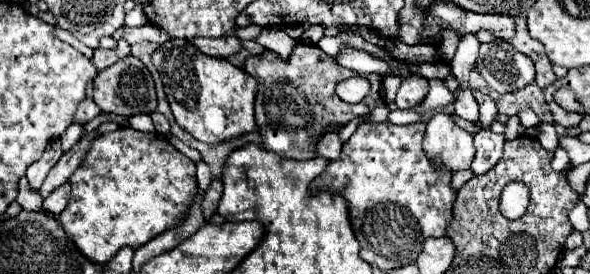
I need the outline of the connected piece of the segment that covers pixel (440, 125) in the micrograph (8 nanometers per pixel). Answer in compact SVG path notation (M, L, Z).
M435 114L429 120L423 150L433 158L435 168L447 172L467 170L475 156L473 136L459 128L447 114Z

